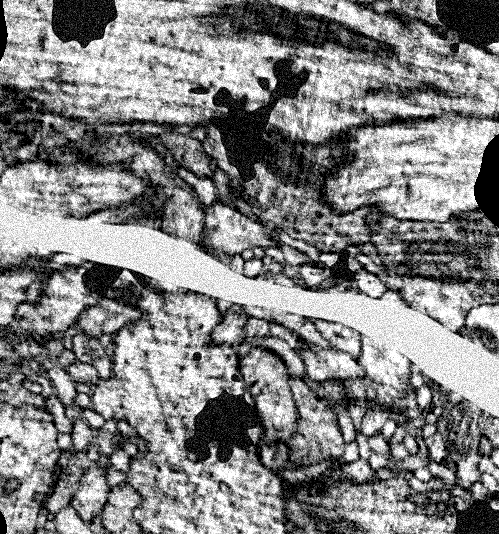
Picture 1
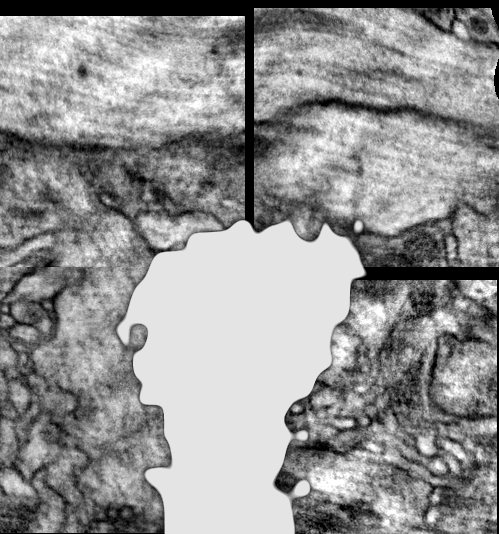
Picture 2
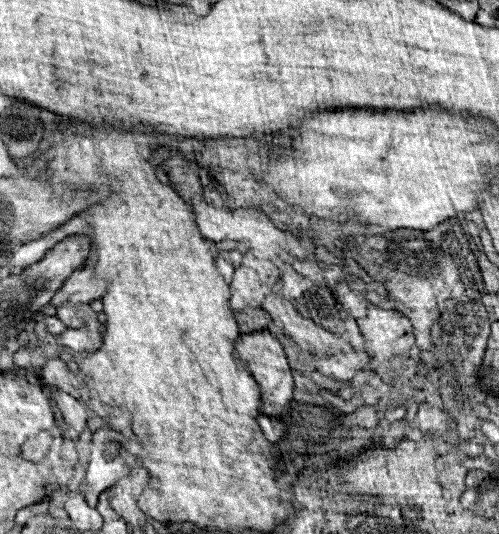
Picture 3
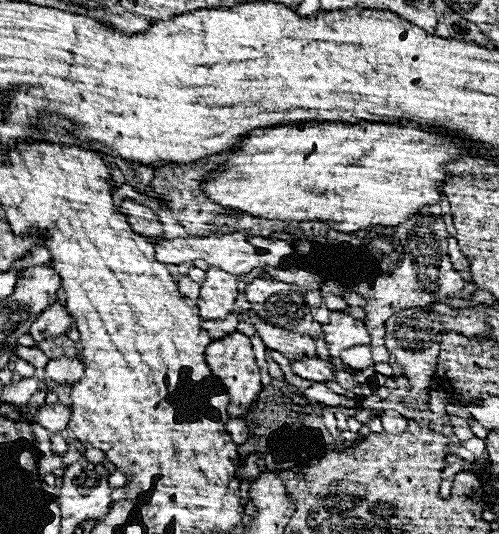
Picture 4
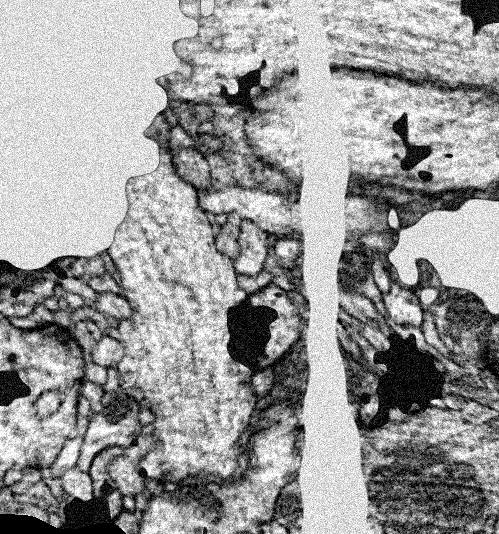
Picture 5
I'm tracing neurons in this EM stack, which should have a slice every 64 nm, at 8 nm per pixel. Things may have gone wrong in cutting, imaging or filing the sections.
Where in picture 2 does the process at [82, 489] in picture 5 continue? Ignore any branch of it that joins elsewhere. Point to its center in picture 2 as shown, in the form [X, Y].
[16, 487]

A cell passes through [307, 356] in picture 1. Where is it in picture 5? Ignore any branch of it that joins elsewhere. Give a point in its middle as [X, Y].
[380, 342]

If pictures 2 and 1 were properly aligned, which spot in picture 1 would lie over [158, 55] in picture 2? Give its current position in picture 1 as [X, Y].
[222, 37]

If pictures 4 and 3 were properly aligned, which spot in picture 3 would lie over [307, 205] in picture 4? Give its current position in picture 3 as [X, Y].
[331, 205]

